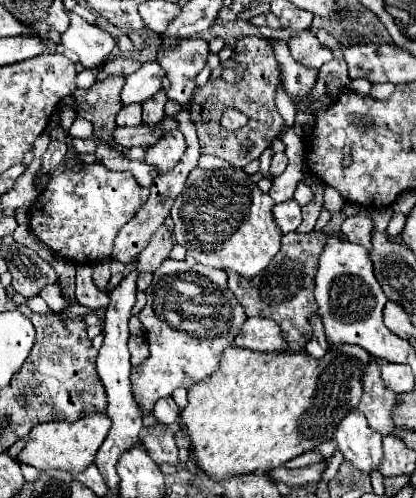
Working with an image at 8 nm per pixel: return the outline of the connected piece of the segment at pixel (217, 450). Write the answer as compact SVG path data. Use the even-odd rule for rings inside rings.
M339 345L337 353L329 351L323 359L309 359L305 355L305 351L289 351L289 355L261 355L257 351L245 351L245 349L239 349L239 347L229 347L229 351L225 351L225 355L221 357L221 367L209 377L209 379L203 379L199 383L195 383L189 393L187 393L187 407L181 409L181 415L179 415L179 421L181 421L181 427L185 427L185 433L191 441L191 451L193 451L193 457L195 457L195 463L197 467L211 475L213 479L217 481L223 481L223 479L231 479L235 475L245 475L245 473L253 473L253 471L267 471L267 469L275 469L279 465L285 465L289 459L317 447L319 443L323 441L329 441L333 439L333 431L337 427L337 423L345 417L345 411L351 411L353 407L359 405L359 399L361 399L361 393L363 393L363 385L361 385L361 371L365 369L365 365L373 361L373 357L361 349L361 347L353 347L353 345Z

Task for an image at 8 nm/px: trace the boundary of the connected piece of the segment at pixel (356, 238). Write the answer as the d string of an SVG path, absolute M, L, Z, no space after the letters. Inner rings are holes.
M355 215L347 217L343 221L341 231L347 235L347 239L354 244L363 247L371 247L371 231L373 231L373 221L369 215Z

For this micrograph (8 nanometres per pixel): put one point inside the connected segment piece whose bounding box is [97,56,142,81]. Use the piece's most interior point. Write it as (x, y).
(116, 67)

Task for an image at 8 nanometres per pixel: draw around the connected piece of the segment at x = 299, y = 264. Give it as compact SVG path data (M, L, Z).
M311 231L311 233L287 233L283 235L283 243L275 259L255 275L253 279L245 279L237 275L235 271L227 271L229 277L229 289L239 299L239 303L245 307L245 313L261 315L273 319L279 327L283 327L285 339L297 349L303 349L307 343L307 325L309 317L315 315L317 303L313 299L313 277L319 267L319 255L321 249L327 243L327 233L323 231Z

